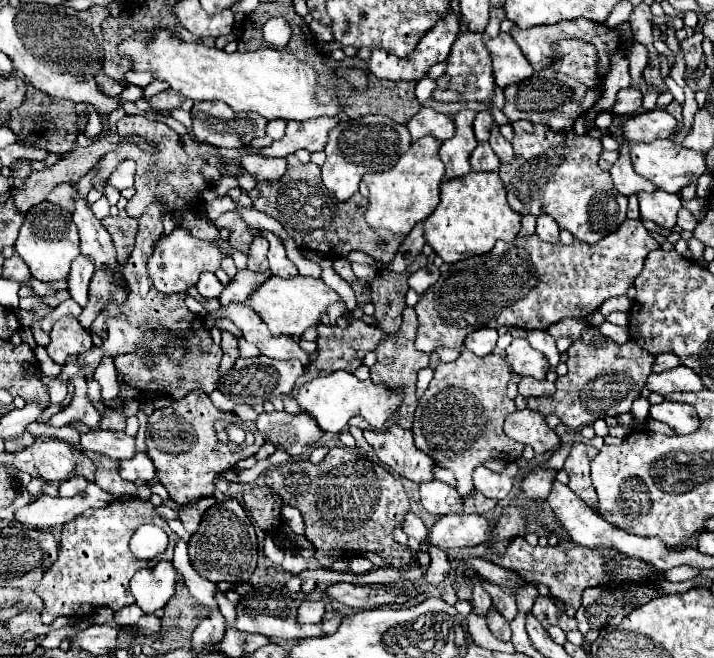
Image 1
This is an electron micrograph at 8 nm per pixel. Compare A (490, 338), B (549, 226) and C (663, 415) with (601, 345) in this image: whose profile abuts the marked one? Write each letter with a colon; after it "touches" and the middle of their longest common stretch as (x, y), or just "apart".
A: apart
B: apart
C: apart

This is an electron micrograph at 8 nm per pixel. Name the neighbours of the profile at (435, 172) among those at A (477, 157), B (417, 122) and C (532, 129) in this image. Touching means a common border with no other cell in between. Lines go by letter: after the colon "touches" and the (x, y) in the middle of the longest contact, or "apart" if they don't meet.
A: apart
B: touches (428, 136)
C: apart

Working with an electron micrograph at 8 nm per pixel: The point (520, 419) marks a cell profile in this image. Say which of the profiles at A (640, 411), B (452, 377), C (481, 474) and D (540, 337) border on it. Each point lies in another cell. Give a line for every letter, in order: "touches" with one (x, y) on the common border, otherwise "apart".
A: apart
B: touches (507, 435)
C: apart
D: apart

